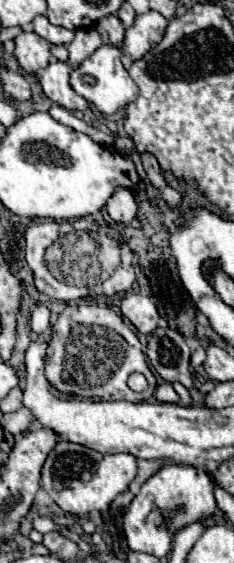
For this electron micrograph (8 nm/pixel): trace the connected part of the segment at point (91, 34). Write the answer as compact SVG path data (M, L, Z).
M95 27L89 29L77 29L75 39L67 45L69 49L69 63L77 67L81 61L85 61L89 55L93 55L101 47L101 37L95 31Z

